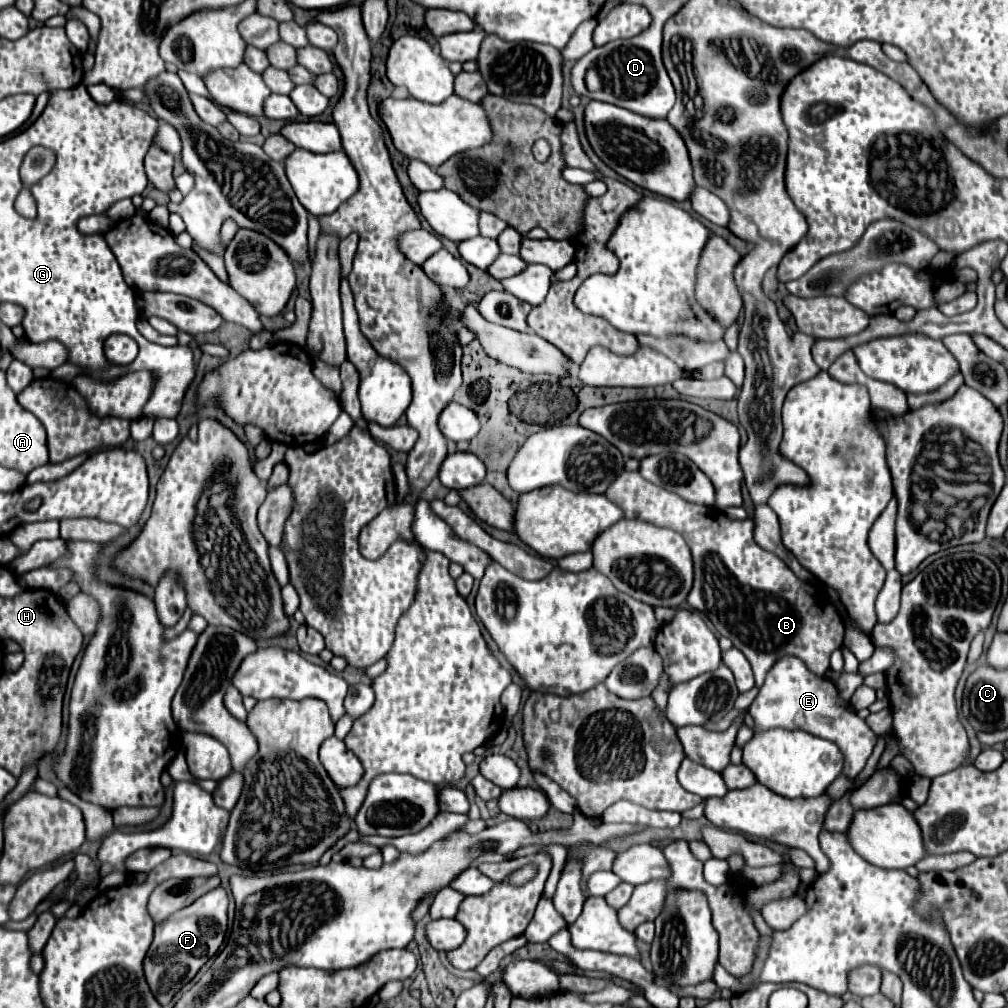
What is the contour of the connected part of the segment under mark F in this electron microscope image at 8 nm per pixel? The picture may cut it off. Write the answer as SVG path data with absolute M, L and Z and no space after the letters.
M223 887L209 891L199 897L191 907L177 911L177 915L167 917L159 927L155 925L155 939L145 957L145 975L153 995L161 1005L167 1005L173 995L189 983L195 973L207 963L209 957L217 953L227 931L227 893Z

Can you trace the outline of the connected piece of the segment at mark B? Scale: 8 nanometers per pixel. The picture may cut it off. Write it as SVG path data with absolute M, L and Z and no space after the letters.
M623 471L605 491L605 497L611 499L617 507L621 507L627 519L643 519L659 527L669 527L683 535L691 549L695 565L695 581L691 593L687 595L687 603L693 609L705 613L715 625L715 629L723 637L729 637L733 645L747 657L753 667L757 687L763 685L767 671L781 655L795 655L803 659L815 675L825 675L825 671L829 669L831 653L843 645L843 621L839 619L835 607L831 605L831 601L827 601L825 595L821 597L811 583L797 579L795 573L775 553L765 551L755 543L751 519L733 521L713 507L689 503L679 495L645 481L637 471Z

